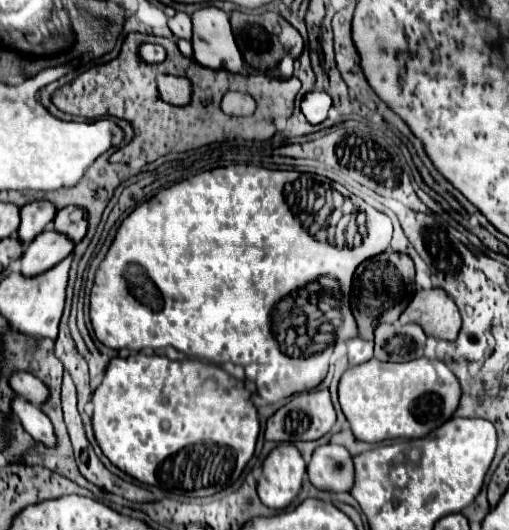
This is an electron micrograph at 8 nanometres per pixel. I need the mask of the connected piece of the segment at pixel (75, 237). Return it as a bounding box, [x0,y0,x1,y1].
[53,207,87,243]

